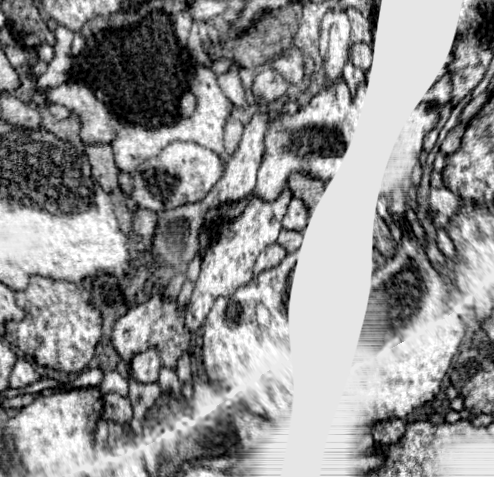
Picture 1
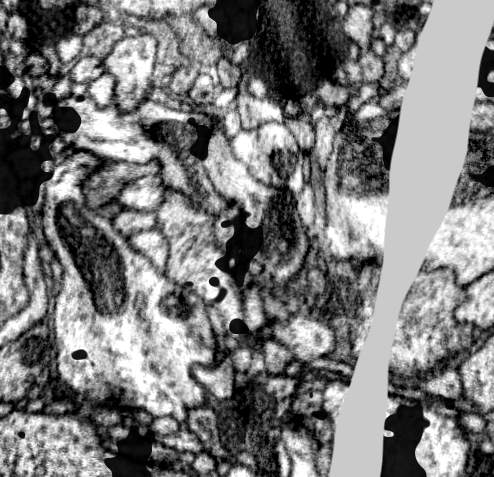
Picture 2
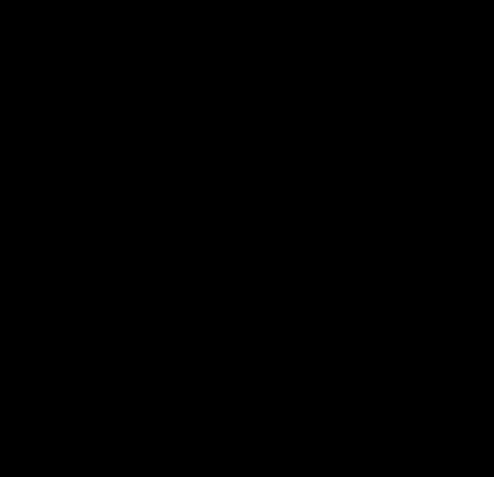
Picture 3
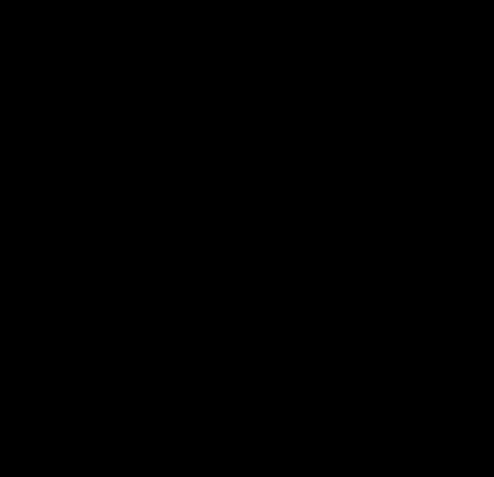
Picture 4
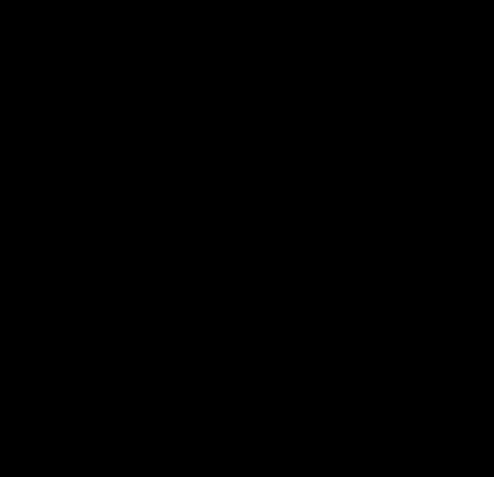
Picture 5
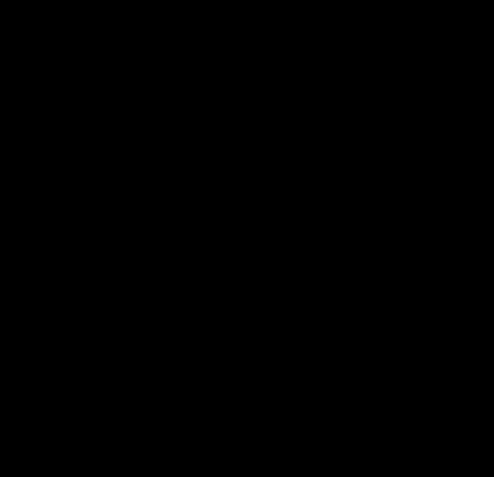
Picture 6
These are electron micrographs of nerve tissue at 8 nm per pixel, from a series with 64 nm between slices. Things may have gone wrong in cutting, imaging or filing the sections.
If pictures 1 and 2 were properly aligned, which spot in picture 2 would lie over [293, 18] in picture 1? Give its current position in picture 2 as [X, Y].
[181, 35]

